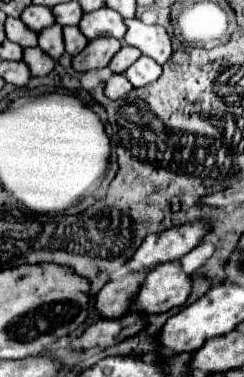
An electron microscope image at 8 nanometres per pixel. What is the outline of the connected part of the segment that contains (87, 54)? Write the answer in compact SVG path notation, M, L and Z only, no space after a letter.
M96 38L88 42L88 46L72 58L72 68L76 72L98 70L110 64L112 56L122 48L122 42L116 38Z

